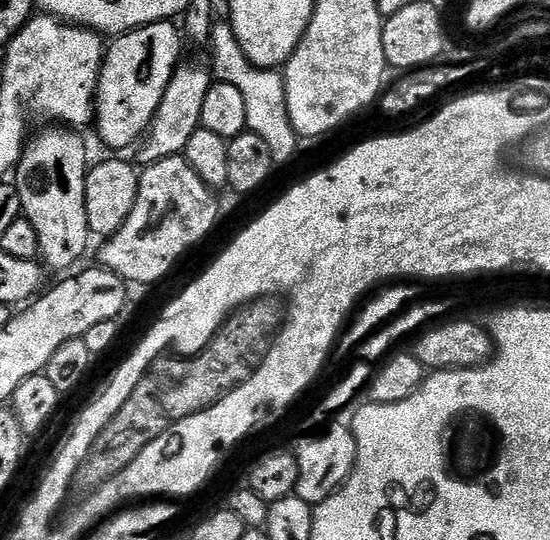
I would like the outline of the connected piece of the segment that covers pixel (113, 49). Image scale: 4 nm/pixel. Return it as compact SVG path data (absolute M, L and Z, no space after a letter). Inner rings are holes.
M158 20L155 24L146 24L144 28L135 28L131 32L122 33L106 45L99 85L95 91L93 128L99 131L100 138L109 147L127 148L130 144L135 146L146 136L147 128L153 120L153 114L157 110L157 106L161 106L165 86L169 86L171 75L181 63L179 40L181 41L180 29L172 21Z

